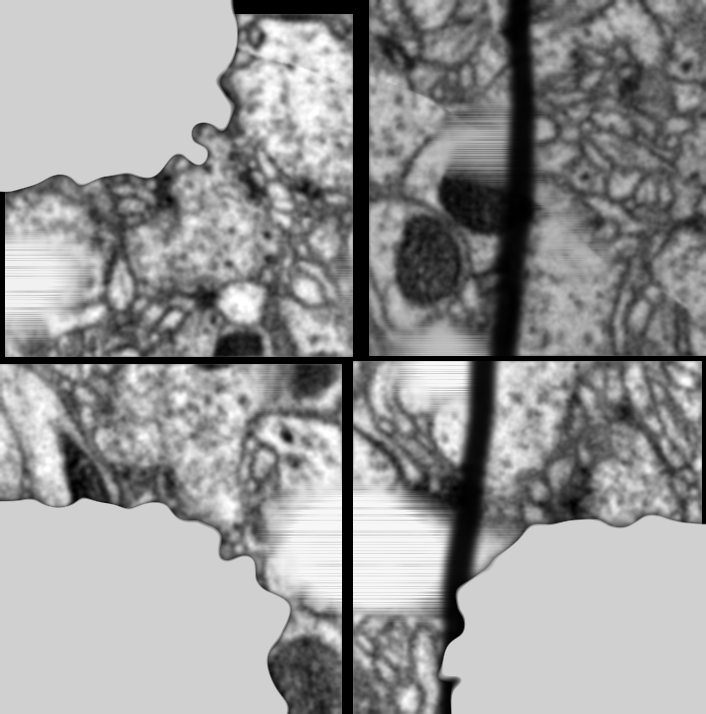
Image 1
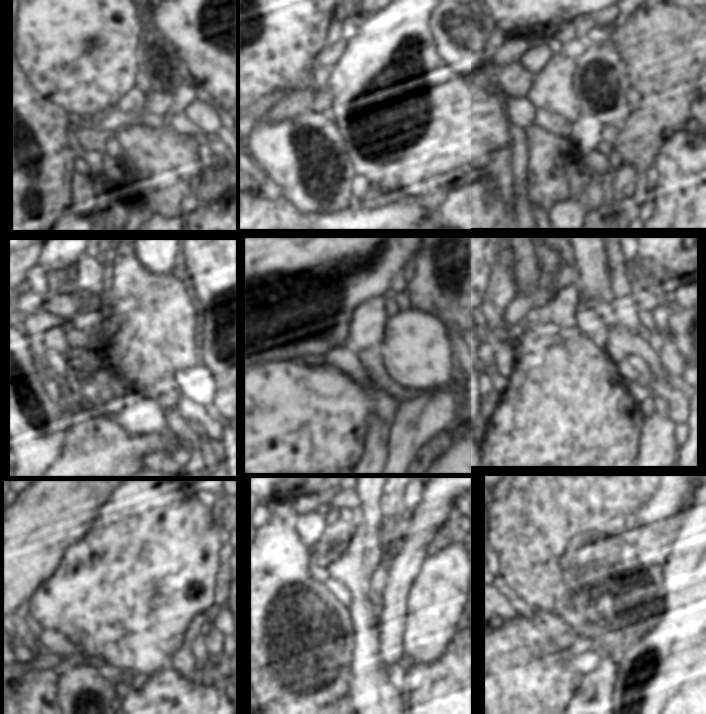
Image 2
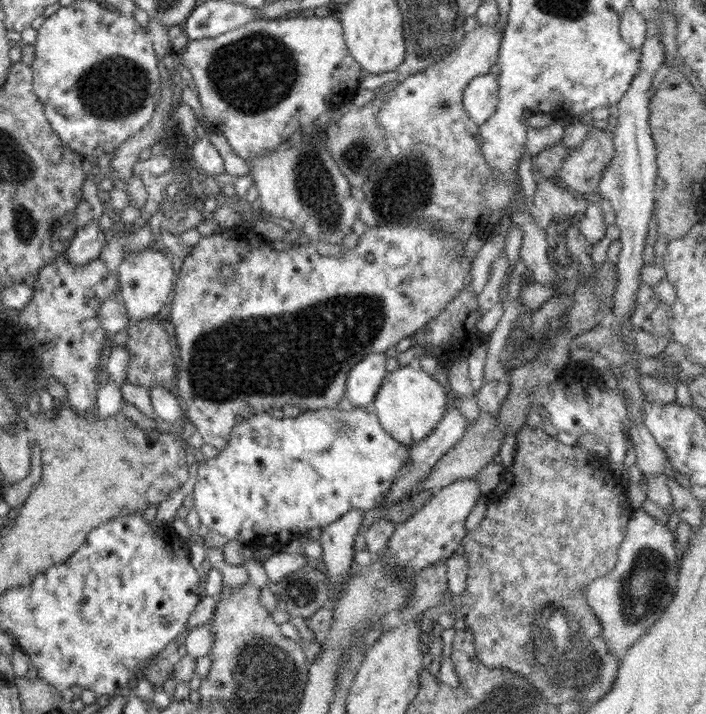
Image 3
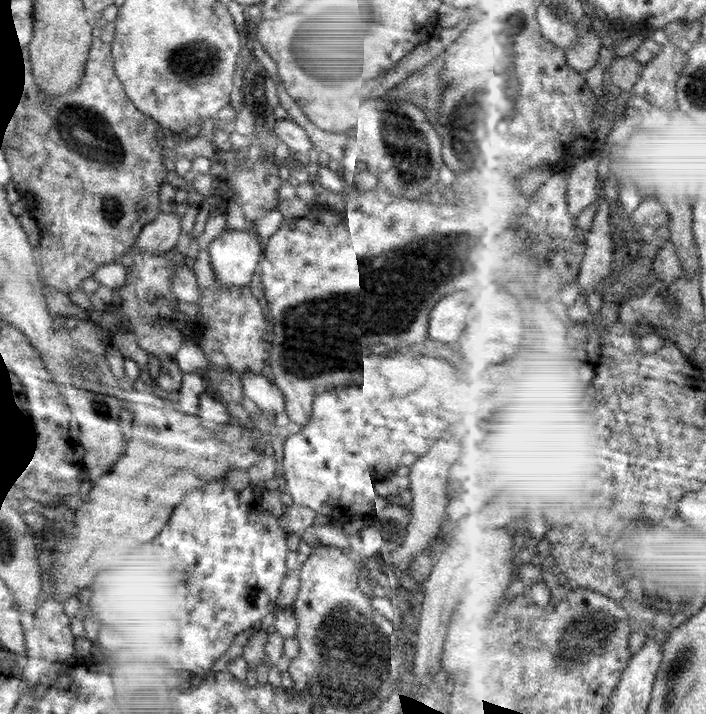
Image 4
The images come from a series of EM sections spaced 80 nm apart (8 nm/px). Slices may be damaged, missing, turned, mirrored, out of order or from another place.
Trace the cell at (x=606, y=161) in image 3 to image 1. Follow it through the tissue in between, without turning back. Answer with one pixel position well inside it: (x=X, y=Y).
(x=555, y=157)

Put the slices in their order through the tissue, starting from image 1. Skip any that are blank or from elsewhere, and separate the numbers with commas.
1, 2, 4, 3

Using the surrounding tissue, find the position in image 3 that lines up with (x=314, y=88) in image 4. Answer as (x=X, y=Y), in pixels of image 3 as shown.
(x=234, y=114)

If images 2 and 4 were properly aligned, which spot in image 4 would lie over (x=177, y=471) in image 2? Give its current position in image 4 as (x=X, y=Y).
(x=244, y=480)

